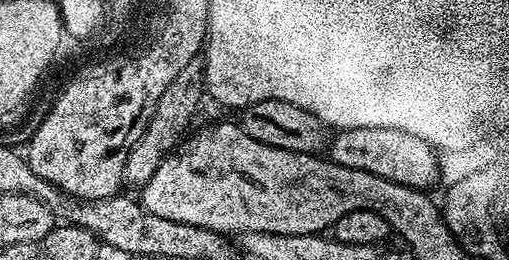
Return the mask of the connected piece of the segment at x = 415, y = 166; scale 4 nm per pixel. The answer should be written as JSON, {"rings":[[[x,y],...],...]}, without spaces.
{"rings":[[[349,128],[335,130],[325,146],[328,159],[345,168],[357,168],[361,172],[373,172],[385,180],[405,184],[413,190],[430,191],[431,186],[439,186],[439,154],[421,136],[411,136],[397,128]]]}

